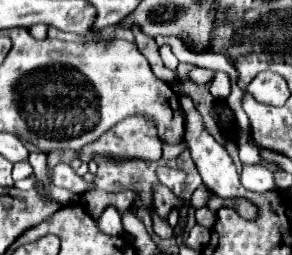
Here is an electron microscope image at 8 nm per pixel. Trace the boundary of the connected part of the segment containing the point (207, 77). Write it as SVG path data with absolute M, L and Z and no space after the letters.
M192 68L188 72L188 80L194 82L194 84L206 84L214 78L214 72L212 70L206 70L206 68Z

